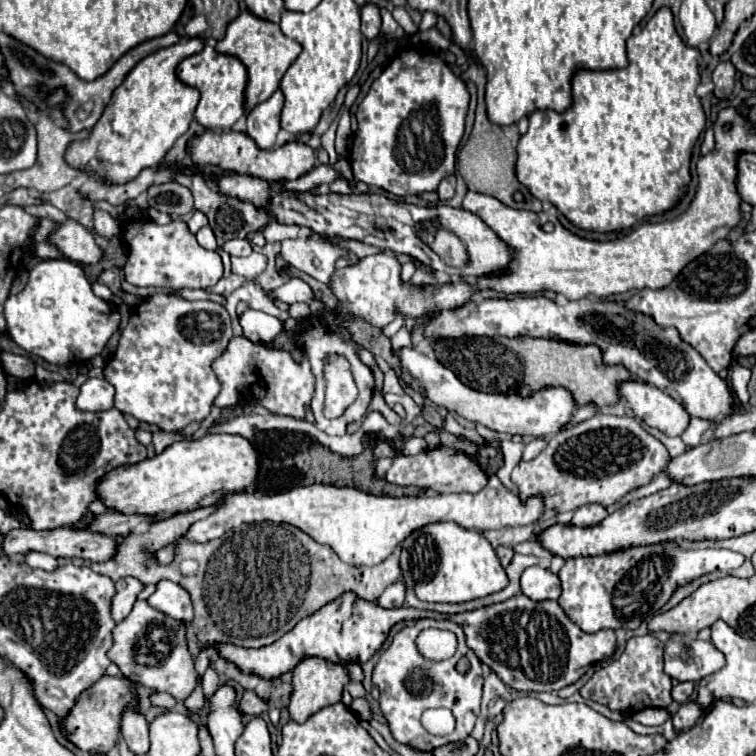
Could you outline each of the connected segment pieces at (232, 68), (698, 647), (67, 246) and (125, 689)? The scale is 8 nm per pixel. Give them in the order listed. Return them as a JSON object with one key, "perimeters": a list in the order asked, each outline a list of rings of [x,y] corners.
{"perimeters":[[[[206,44],[202,52],[184,58],[178,64],[178,78],[200,90],[200,102],[196,108],[196,122],[208,130],[232,130],[232,126],[246,116],[244,102],[246,102],[246,86],[248,86],[248,70],[236,58],[228,54],[220,54],[214,50],[212,44]]],[[[672,634],[664,644],[664,670],[678,682],[698,682],[700,678],[722,668],[724,656],[712,642],[686,634]]],[[[76,220],[62,222],[50,234],[50,242],[56,244],[66,258],[80,264],[98,264],[104,256],[102,248],[94,240],[94,234]]],[[[102,676],[94,686],[84,690],[68,716],[62,718],[60,726],[66,734],[66,738],[78,746],[80,750],[86,752],[110,752],[120,736],[120,716],[126,706],[134,706],[134,692],[130,688],[130,682],[126,678],[112,678],[112,676]]]]}

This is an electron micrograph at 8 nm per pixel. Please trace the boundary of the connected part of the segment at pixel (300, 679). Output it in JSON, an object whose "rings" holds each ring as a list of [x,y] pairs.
{"rings":[[[306,658],[306,660],[302,660],[294,668],[294,678],[292,678],[294,690],[292,690],[290,706],[288,706],[292,720],[304,722],[306,718],[310,718],[320,708],[342,702],[342,692],[344,692],[348,682],[350,682],[350,672],[342,664],[332,664],[332,662],[322,660],[322,658]]]}

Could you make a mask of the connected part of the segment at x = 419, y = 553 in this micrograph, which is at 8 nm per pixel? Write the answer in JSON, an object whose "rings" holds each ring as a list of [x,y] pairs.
{"rings":[[[434,522],[434,524],[424,526],[422,530],[414,530],[402,542],[400,570],[402,570],[406,586],[412,588],[420,600],[426,600],[426,602],[466,602],[472,598],[498,592],[508,584],[506,572],[500,566],[500,560],[494,548],[490,546],[490,542],[480,532],[466,530],[454,522]]]}

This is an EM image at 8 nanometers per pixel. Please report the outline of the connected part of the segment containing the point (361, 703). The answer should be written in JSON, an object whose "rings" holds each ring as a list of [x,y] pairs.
{"rings":[[[356,698],[354,704],[350,706],[360,720],[372,720],[372,706],[368,704],[366,698]]]}

